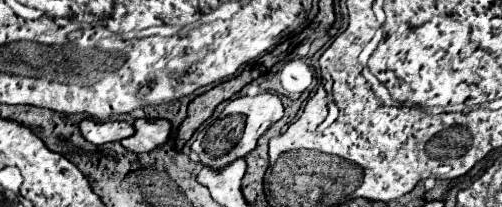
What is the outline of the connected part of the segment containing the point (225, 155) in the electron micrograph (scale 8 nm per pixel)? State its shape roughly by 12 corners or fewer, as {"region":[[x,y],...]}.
{"region":[[273,93],[239,97],[189,147],[213,171],[247,157],[283,117]]}

